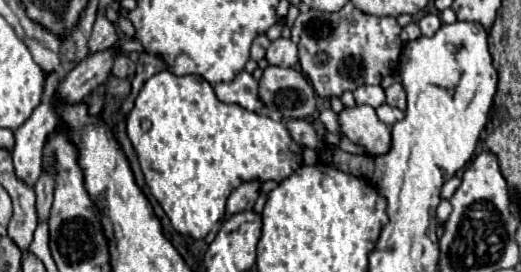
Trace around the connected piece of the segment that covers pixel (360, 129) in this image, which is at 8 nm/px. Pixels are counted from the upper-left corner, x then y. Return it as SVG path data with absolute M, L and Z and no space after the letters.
M370 105L344 107L338 113L340 131L358 145L364 145L370 155L382 155L390 147L390 127L382 123Z

